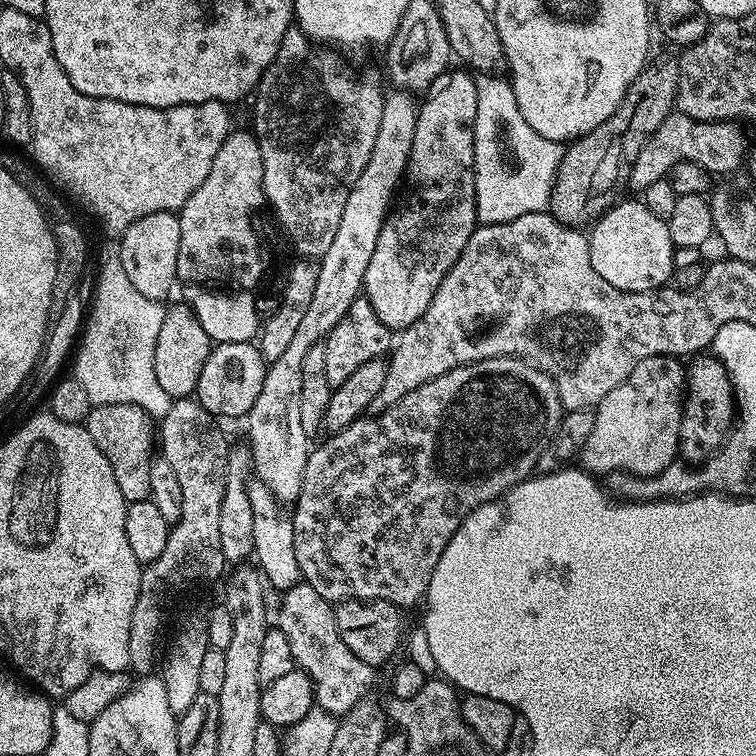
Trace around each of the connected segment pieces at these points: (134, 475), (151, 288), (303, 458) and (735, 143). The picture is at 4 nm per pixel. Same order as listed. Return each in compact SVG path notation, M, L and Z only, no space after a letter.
M126 402L98 404L90 410L86 427L90 438L94 438L95 444L98 445L98 450L106 454L106 462L110 462L110 470L114 470L114 478L118 481L118 490L122 490L122 498L129 502L149 499L150 462L158 444L158 432L154 427L153 417L148 416L146 410L142 410L140 406L130 406Z
M154 212L138 218L119 237L120 249L118 255L127 276L134 287L145 296L155 300L167 301L172 287L178 284L176 271L178 270L178 238L182 238L180 218L175 212Z
M392 90L385 95L382 122L378 125L378 138L374 138L374 150L370 150L370 162L366 162L366 170L358 174L358 182L354 182L350 198L346 198L334 243L324 256L319 257L318 283L310 307L287 349L265 367L262 391L247 414L246 443L251 450L253 475L262 481L281 505L295 505L302 490L302 474L306 474L310 451L310 437L306 430L302 430L300 420L302 362L310 346L321 343L330 330L342 322L342 314L350 310L350 302L361 295L366 266L370 266L374 246L378 246L378 234L394 204L392 195L408 171L408 159L414 146L414 126L418 126L419 114L420 105L413 93Z
M673 110L662 122L662 126L658 126L658 130L654 130L654 134L642 146L632 167L631 187L642 190L650 186L650 182L665 179L670 169L680 160L698 162L698 166L717 177L724 176L727 172L736 172L739 168L741 171L746 160L743 130L745 131L739 123L730 120L702 122L682 114L679 110Z

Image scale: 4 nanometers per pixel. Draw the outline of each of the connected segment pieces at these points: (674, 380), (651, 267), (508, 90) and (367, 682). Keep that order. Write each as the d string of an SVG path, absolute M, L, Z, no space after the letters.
M655 356L638 362L630 370L630 378L614 386L594 409L594 430L590 430L578 457L584 471L600 478L612 472L646 477L677 463L685 396L686 368L677 357Z
M621 199L612 205L587 233L590 262L601 278L623 292L649 292L663 288L673 279L672 254L674 245L668 225L654 218L639 199Z
M500 74L476 76L478 118L474 118L474 182L476 218L480 224L501 224L522 214L545 211L552 203L552 187L564 157L561 141L542 138L522 118L511 83Z
M303 582L296 584L283 593L280 600L280 620L278 626L290 642L290 651L294 653L296 668L305 672L314 689L315 707L329 712L331 716L343 718L372 688L376 680L377 669L362 662L338 634L336 609L314 586Z

